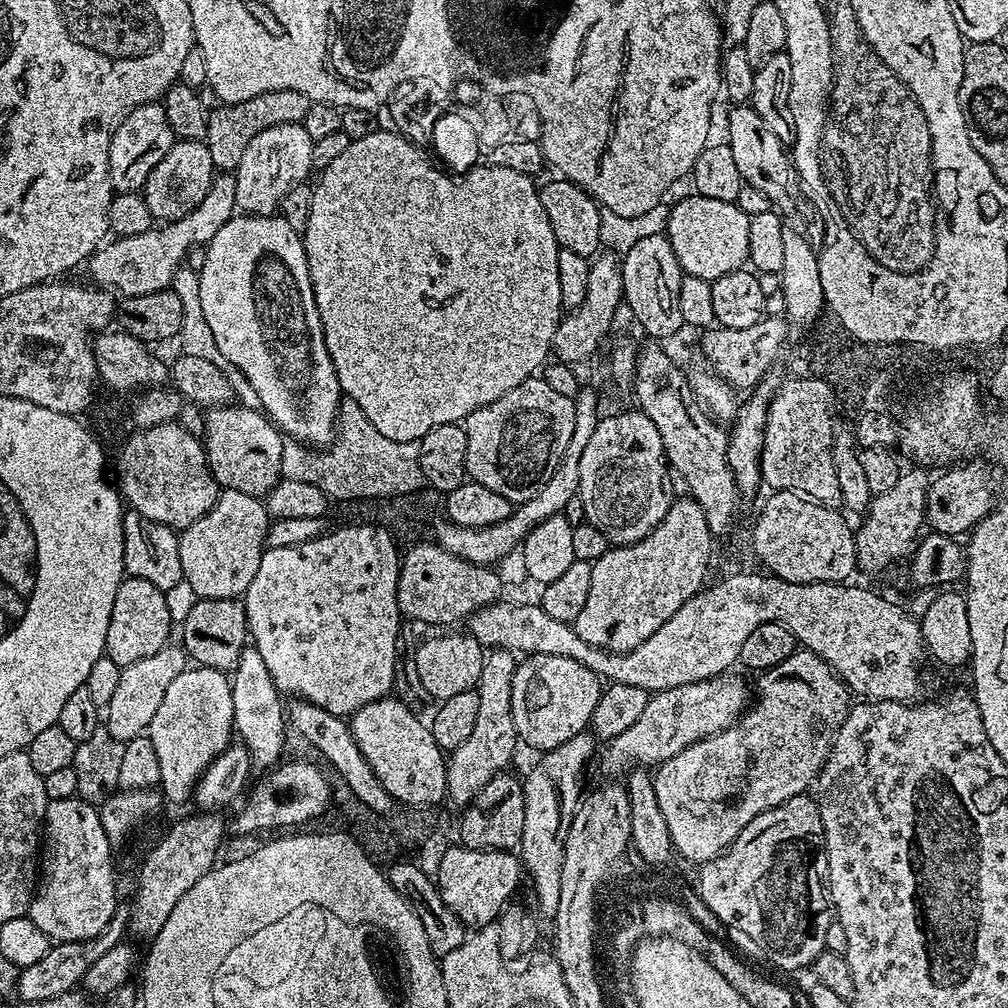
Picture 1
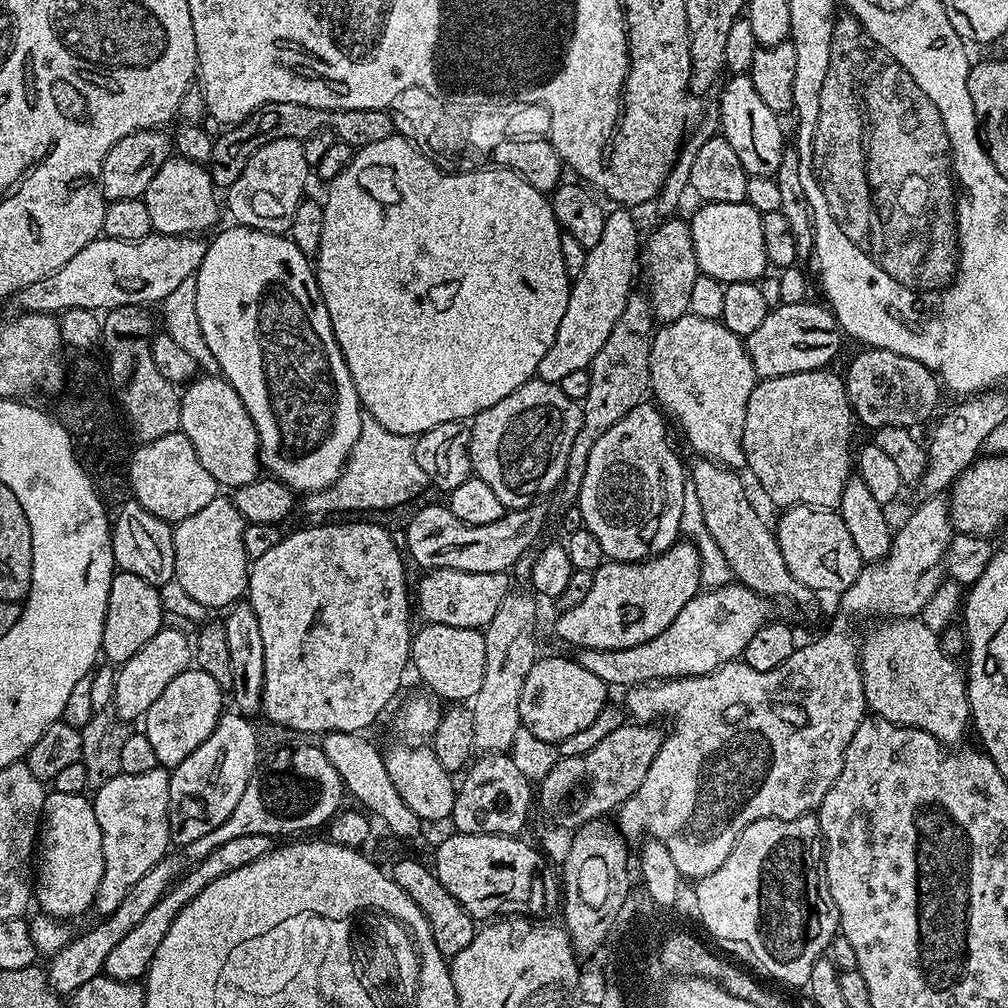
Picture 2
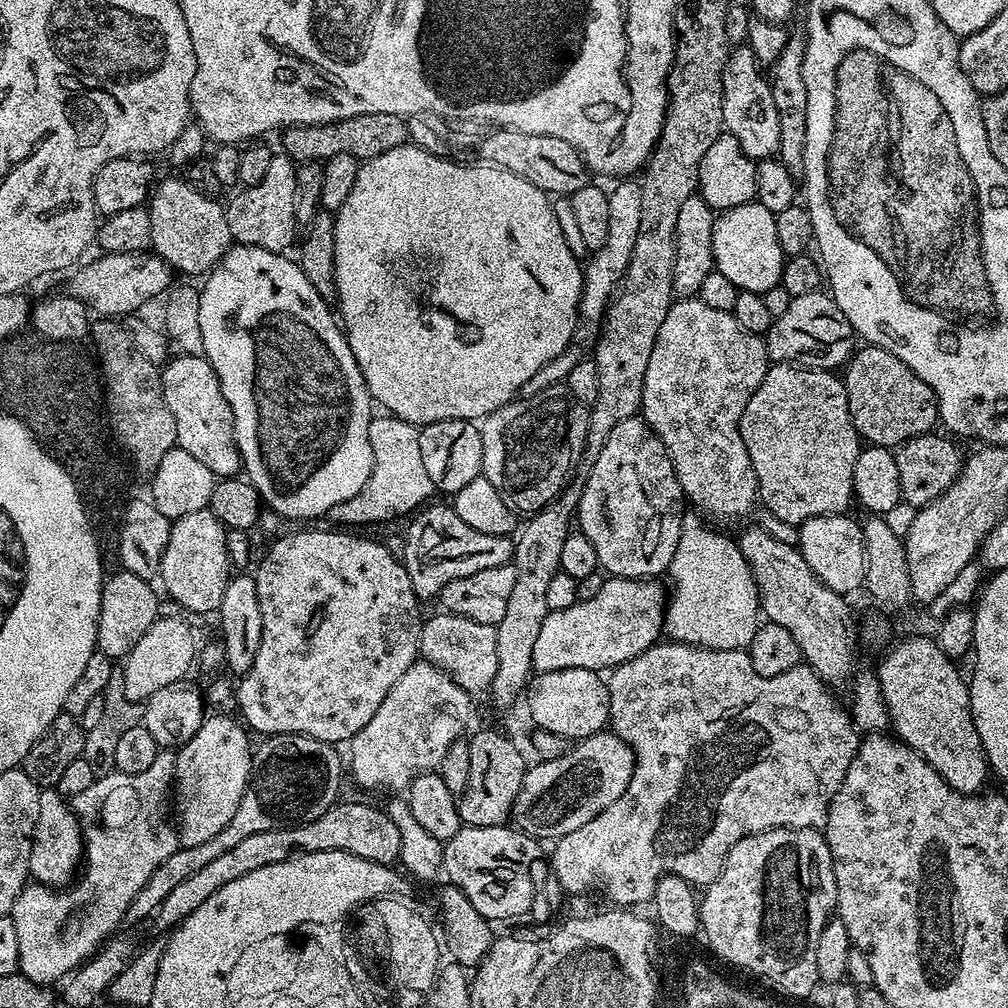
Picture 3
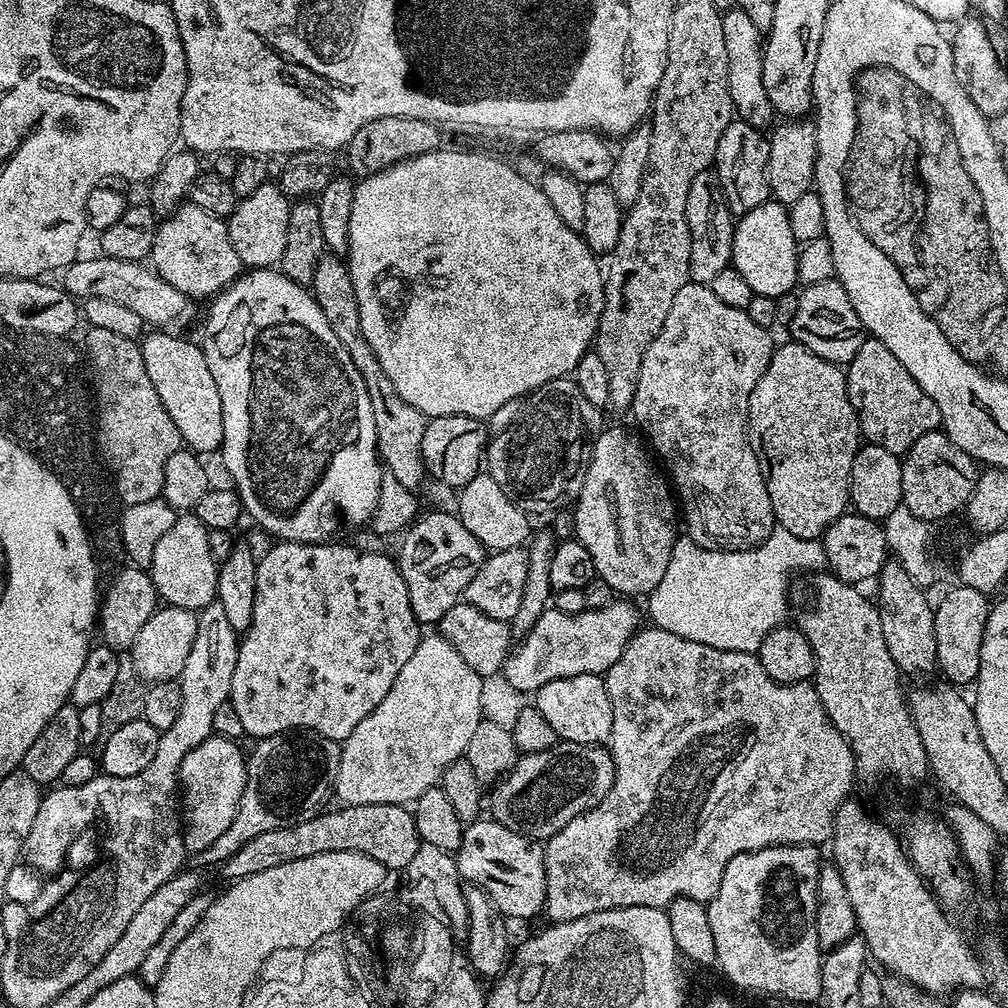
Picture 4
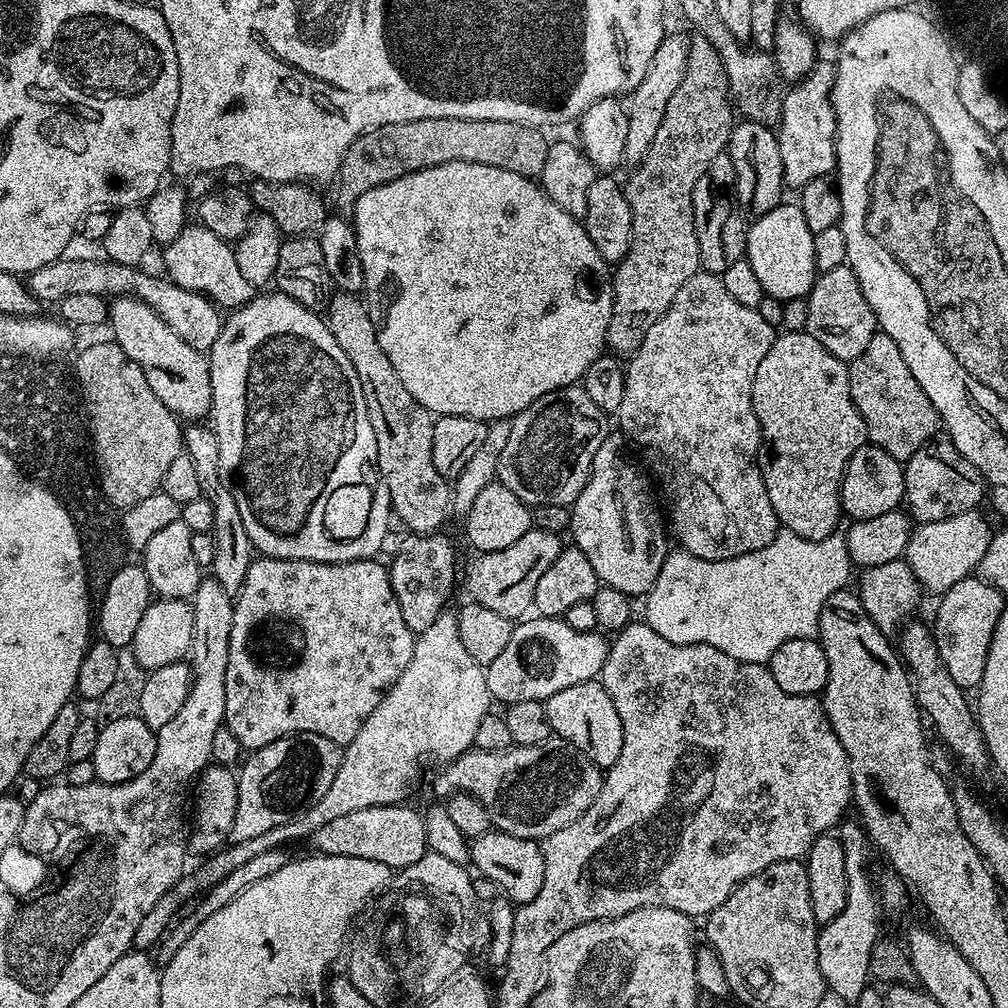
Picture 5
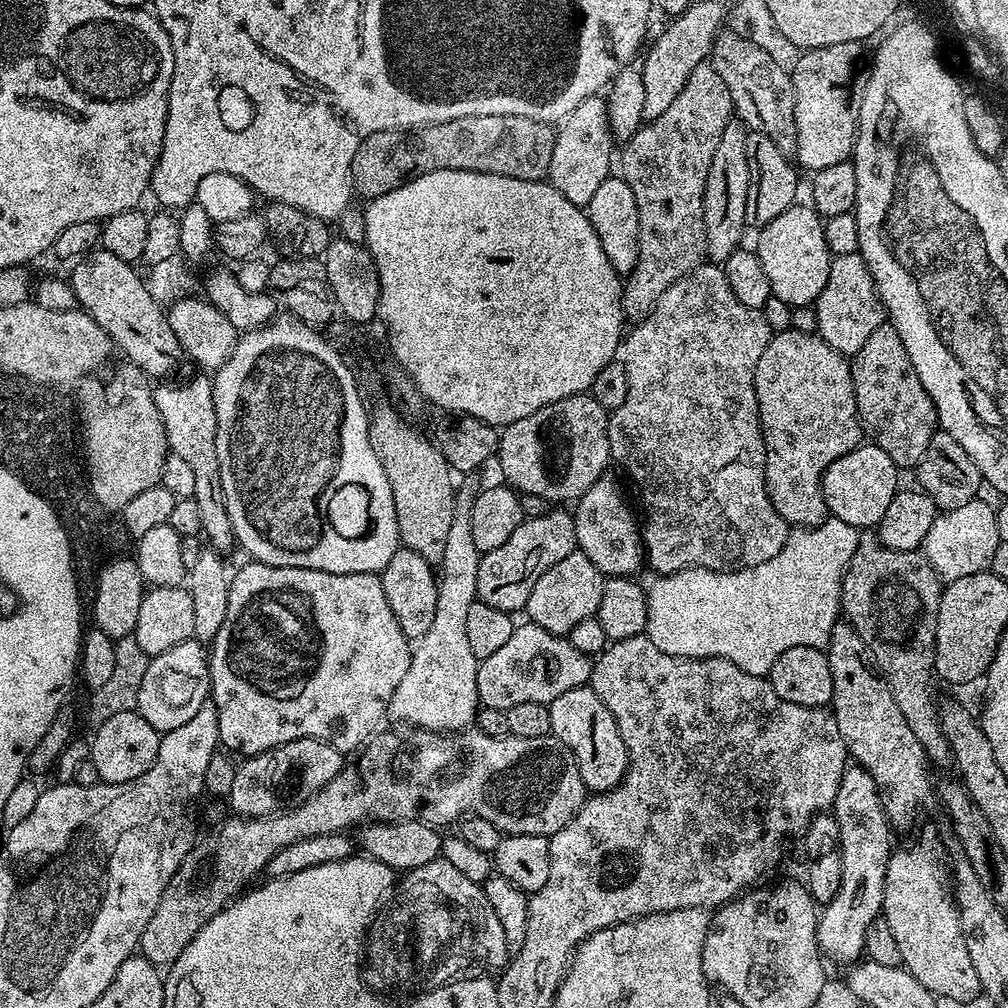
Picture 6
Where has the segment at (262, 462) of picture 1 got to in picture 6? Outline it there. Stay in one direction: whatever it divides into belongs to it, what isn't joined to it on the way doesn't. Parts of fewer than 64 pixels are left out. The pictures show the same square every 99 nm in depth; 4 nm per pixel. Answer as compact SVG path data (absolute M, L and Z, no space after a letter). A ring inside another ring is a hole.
M93 250L79 257L71 265L71 268L70 283L76 295L77 305L87 312L90 318L94 318L94 322L98 322L98 326L102 326L104 333L108 335L119 351L121 348L128 355L125 356L127 363L135 364L137 368L141 368L145 376L149 378L155 378L155 376L160 376L156 378L171 377L168 375L179 366L180 360L185 359L185 354L180 349L178 338L174 338L174 330L170 330L167 311L146 290L144 276L140 272L139 274L136 273L132 269L135 267L129 261L117 258L114 254L103 250Z

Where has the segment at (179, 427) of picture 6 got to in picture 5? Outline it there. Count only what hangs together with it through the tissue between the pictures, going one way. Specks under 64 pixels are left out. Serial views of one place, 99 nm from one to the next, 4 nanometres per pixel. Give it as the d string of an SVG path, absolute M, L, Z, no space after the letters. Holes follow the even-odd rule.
M200 422L193 423L183 429L184 452L194 462L198 474L198 486L201 496L205 496L214 506L214 554L210 567L211 579L222 585L222 590L232 597L237 596L242 590L242 584L246 582L246 570L250 570L254 559L254 549L250 538L246 534L246 525L242 522L242 513L238 511L238 502L234 502L234 494L230 486L224 480L224 475L218 466L218 438L211 427Z

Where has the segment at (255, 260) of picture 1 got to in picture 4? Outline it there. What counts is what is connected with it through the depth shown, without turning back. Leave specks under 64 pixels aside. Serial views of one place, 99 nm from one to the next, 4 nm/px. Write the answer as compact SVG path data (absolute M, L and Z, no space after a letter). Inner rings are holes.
M275 267L253 268L240 275L209 304L212 305L208 308L208 321L204 324L202 347L206 362L210 366L210 374L214 374L218 394L222 397L224 468L233 480L231 483L234 485L234 491L240 495L243 511L252 515L251 523L263 528L269 537L277 541L293 540L299 544L327 544L335 541L339 537L336 535L343 528L360 528L363 524L365 527L378 506L382 479L382 461L376 451L376 431L374 414L370 410L370 394L366 394L366 382L362 382L362 374L358 374L354 362L350 362L346 346L342 346L334 330L330 330L330 322L326 322L326 314L322 314L322 306L318 306L316 297L305 285L286 278L286 274Z

